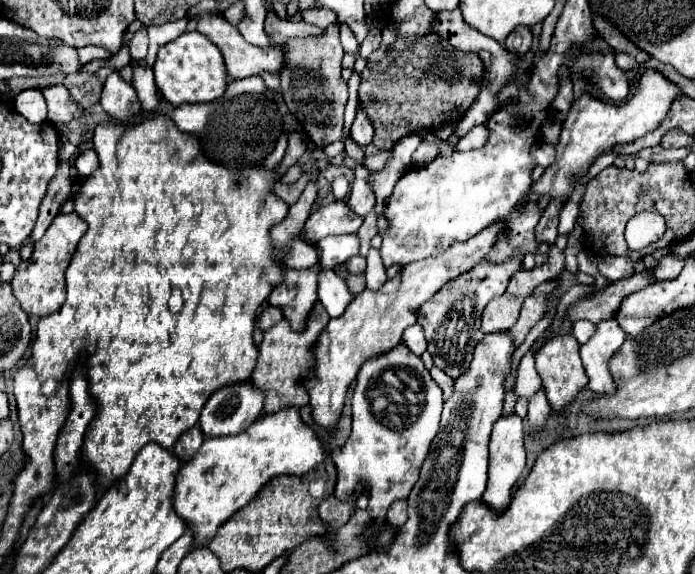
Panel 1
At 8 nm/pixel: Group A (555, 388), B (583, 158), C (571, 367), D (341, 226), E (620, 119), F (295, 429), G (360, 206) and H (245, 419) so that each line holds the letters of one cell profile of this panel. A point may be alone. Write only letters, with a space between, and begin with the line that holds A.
A C
B E
D
F
G
H

